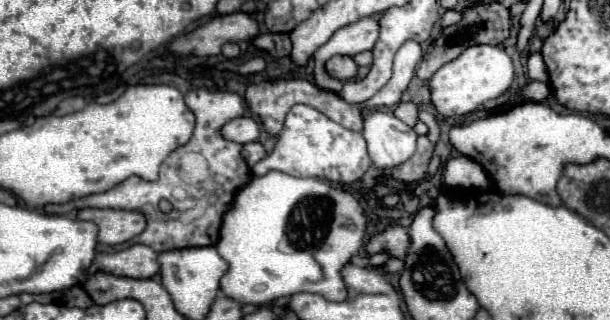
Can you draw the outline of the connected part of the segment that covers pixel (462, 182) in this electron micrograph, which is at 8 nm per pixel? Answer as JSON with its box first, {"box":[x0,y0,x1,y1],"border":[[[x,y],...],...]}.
{"box":[444,155,492,189],"border":[[[458,155],[444,165],[444,183],[450,189],[472,189],[472,187],[492,187],[488,173],[472,159]]]}

